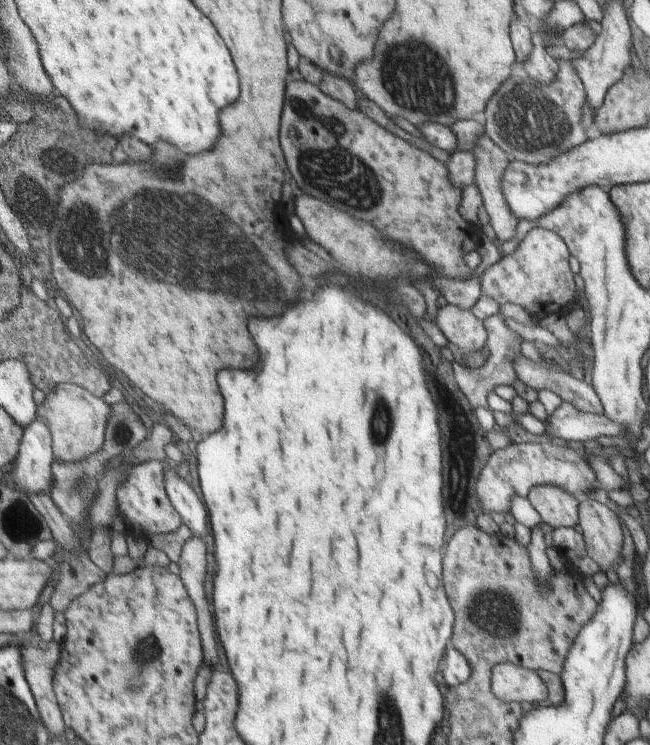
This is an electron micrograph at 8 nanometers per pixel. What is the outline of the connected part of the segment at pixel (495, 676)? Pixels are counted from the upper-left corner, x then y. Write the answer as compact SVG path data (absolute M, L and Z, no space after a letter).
M499 663L493 668L490 690L498 700L537 704L547 698L547 688L536 671L512 664Z

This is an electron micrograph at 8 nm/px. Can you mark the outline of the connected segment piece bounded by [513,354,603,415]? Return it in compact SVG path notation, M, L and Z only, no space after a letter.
M521 354L513 358L513 370L524 388L533 392L546 389L560 400L571 402L571 406L579 408L581 412L603 414L603 408L586 376L565 374L559 368L537 366L527 358L523 358Z

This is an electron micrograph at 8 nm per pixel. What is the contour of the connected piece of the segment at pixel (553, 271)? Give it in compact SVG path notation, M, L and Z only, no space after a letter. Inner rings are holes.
M531 228L511 254L481 272L481 292L505 309L509 303L529 310L532 318L543 319L548 314L566 313L575 302L575 285L569 270L569 254L561 238L545 228Z

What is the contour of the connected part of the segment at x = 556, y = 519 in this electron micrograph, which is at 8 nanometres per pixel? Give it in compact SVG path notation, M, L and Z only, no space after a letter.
M535 487L526 499L539 516L540 522L547 526L573 527L578 523L579 499L563 492L561 488Z

